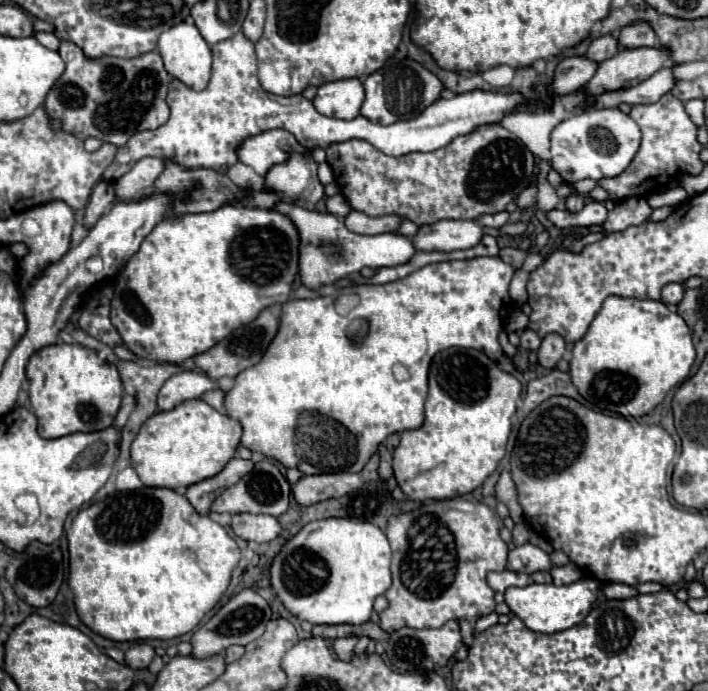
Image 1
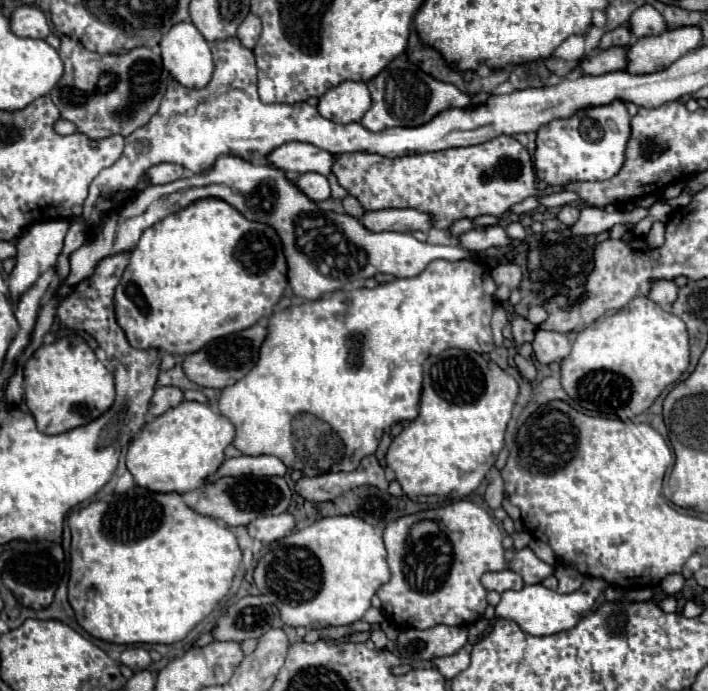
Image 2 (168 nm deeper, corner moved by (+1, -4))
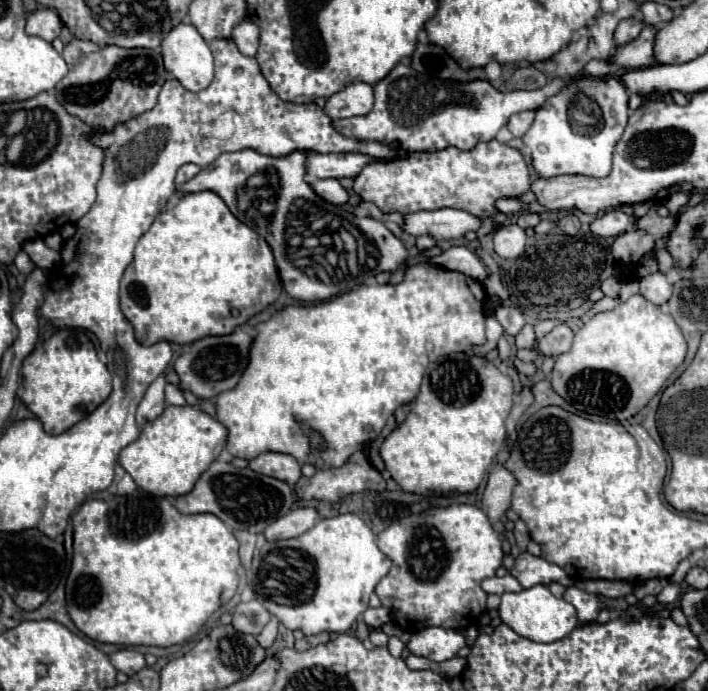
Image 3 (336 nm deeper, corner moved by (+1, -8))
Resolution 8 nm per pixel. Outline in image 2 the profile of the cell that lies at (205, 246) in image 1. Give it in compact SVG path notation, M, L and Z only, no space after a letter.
M203 198L203 200L197 200L197 202L189 204L187 208L179 210L179 212L175 212L175 214L165 216L161 222L153 224L151 228L147 228L141 234L141 238L139 238L139 242L137 242L133 254L131 254L131 260L129 260L129 264L127 264L119 284L115 288L115 314L117 314L119 326L125 330L127 340L133 348L159 348L159 350L165 350L173 356L183 356L183 354L191 354L191 352L201 350L207 342L211 342L215 338L251 328L263 316L271 316L273 306L283 296L285 286L287 286L287 262L285 262L285 256L283 256L283 248L281 248L281 240L279 240L277 232L267 224L259 224L259 222L251 222L251 220L243 218L243 214L239 214L225 200Z

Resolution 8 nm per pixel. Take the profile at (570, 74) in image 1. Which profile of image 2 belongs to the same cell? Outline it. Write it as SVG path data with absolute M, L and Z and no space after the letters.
M627 46L625 48L607 48L599 50L589 58L583 58L583 72L585 74L605 74L605 72L615 72L615 70L625 70L627 68Z

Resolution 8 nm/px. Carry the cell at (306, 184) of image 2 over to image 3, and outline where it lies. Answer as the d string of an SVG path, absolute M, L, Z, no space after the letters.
M333 178L329 180L315 180L311 184L317 196L321 196L329 204L345 204L347 202L347 190Z

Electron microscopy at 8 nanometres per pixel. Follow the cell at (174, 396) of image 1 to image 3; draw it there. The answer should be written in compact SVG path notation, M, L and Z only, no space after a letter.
M159 376L145 392L145 398L141 400L141 404L137 408L137 424L139 426L155 420L165 410L165 384L167 384L165 376Z

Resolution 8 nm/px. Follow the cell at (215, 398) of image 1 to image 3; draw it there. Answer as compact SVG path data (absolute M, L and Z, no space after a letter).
M167 384L165 388L165 402L167 404L179 404L179 406L185 406L185 398L181 398L181 390L175 388L173 384Z

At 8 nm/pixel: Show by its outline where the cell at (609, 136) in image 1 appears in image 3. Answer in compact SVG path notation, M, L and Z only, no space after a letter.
M581 78L563 88L557 96L551 96L541 108L537 108L537 116L533 126L523 136L525 146L531 148L533 168L539 178L553 178L563 174L583 174L593 178L605 178L611 172L613 148L619 142L625 126L627 126L627 90L617 78Z

